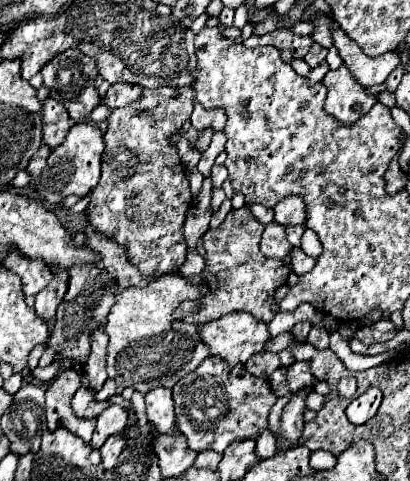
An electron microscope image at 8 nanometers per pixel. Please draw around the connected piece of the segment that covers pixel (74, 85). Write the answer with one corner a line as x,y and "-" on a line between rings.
72,47
72,51
64,51
60,55
56,55
52,61
48,61
42,69
40,69
40,75
44,79
44,87
50,89
50,97
52,99
58,99
64,109
70,113
72,119
84,119
98,103
100,103
100,97
98,97
98,91
94,87
94,81
96,81
96,61
94,59
88,59
84,53
76,51

